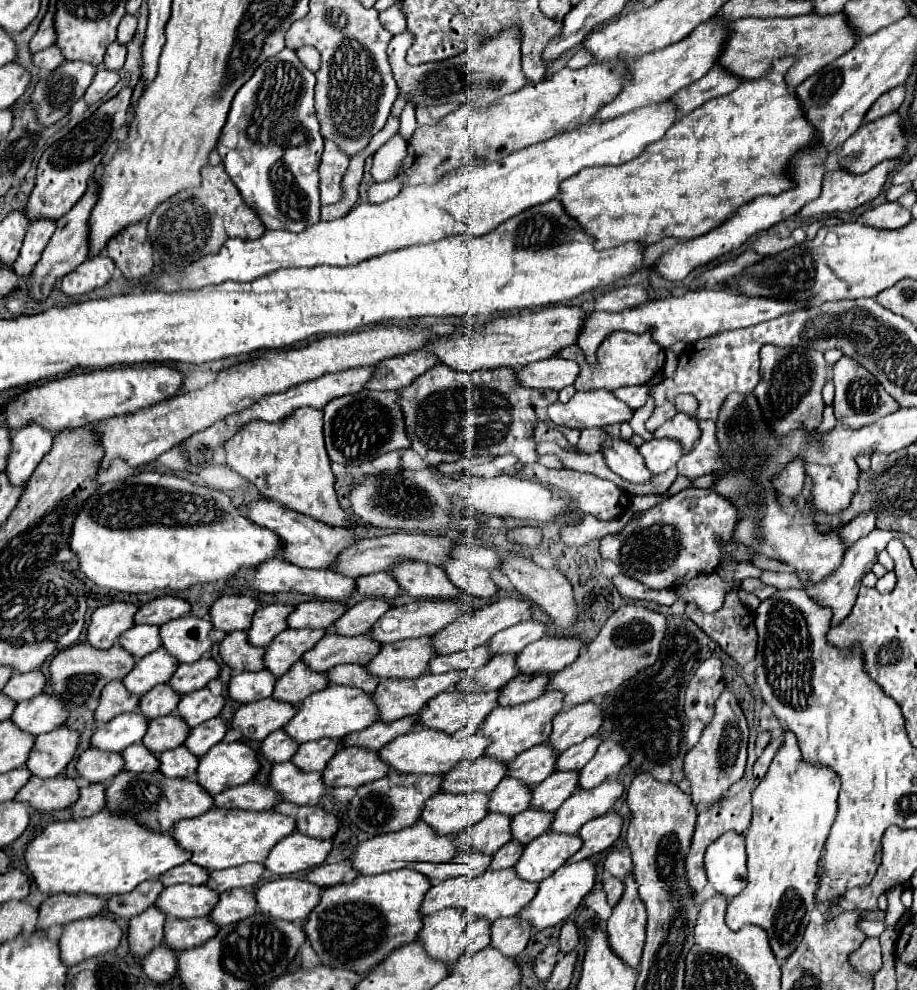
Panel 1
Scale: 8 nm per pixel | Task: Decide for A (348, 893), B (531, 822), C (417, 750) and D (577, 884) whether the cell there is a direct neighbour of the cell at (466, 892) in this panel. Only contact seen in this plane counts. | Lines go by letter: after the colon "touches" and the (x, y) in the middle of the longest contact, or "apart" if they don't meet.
A: touches (423, 900)
B: apart
C: apart
D: touches (530, 899)

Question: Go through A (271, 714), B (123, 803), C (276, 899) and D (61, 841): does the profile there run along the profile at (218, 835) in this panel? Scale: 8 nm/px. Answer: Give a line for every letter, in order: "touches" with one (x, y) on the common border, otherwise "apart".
A: apart
B: touches (191, 817)
C: apart
D: touches (180, 845)

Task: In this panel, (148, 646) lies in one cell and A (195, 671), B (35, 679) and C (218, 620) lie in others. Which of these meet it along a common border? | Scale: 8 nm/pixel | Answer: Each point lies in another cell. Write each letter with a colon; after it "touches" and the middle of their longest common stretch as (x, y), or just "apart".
A: apart
B: apart
C: apart

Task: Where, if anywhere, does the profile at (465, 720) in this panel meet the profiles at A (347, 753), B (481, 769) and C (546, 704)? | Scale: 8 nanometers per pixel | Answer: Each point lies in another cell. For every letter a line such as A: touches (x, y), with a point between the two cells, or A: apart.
A: apart
B: apart
C: touches (486, 717)

